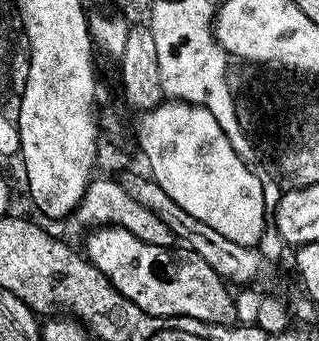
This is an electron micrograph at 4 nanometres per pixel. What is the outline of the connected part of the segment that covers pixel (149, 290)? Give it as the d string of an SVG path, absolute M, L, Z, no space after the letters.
M102 226L94 229L90 234L93 235L90 236L89 243L83 247L85 257L95 264L95 268L99 268L99 272L103 272L103 276L107 276L107 280L111 280L113 287L124 298L131 300L131 304L143 308L143 312L160 318L184 316L200 322L218 324L229 324L234 321L233 298L229 295L230 287L216 274L215 269L193 250L156 246L139 240L139 236L127 232L121 226Z

